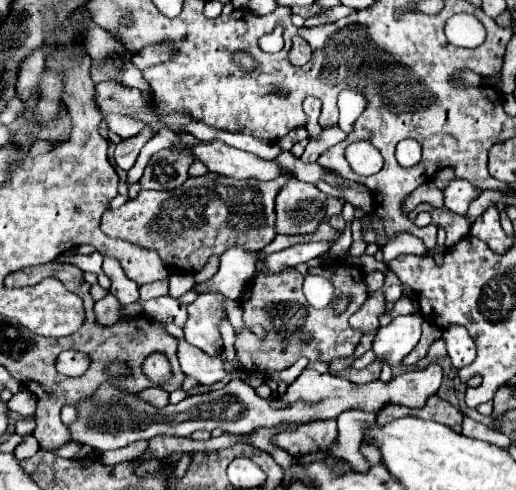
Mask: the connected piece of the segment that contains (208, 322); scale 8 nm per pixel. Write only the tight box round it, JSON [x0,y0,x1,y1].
[185,291,225,355]

